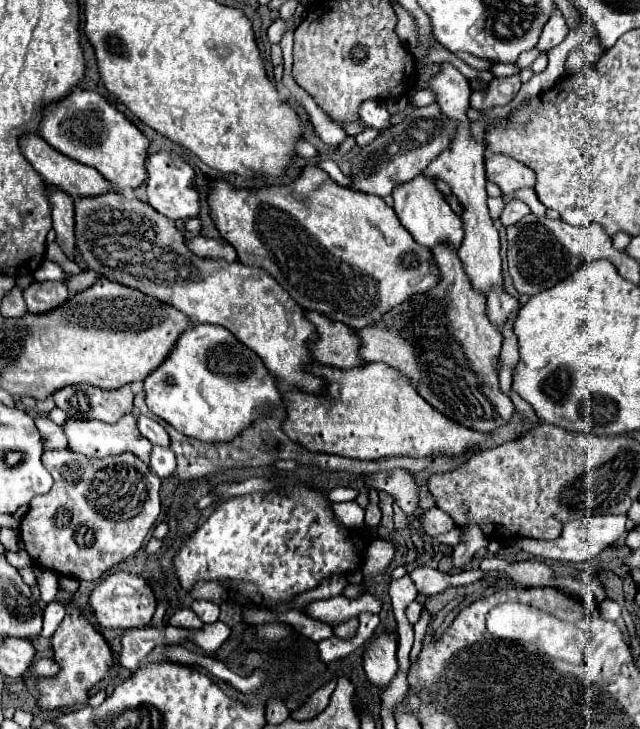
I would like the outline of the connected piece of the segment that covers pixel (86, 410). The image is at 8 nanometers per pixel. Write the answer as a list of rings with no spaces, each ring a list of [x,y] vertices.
[[[75,383],[55,391],[53,399],[55,405],[71,419],[99,419],[105,423],[117,423],[117,419],[133,411],[133,391],[129,385],[107,391],[91,387],[89,383]]]

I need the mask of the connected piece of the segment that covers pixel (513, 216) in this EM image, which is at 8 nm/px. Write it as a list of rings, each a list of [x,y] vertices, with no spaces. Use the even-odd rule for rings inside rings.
[[[509,201],[507,205],[505,205],[505,209],[503,209],[503,213],[501,213],[501,223],[505,225],[505,227],[509,227],[509,225],[515,225],[521,217],[525,217],[529,213],[529,207],[523,203],[523,201]]]

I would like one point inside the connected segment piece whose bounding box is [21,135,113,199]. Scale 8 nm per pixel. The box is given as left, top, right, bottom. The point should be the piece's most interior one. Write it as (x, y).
(78, 180)

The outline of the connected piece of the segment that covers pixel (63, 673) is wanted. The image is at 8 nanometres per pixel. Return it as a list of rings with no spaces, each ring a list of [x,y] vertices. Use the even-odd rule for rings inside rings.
[[[73,601],[65,603],[65,617],[51,637],[51,649],[53,649],[55,661],[59,663],[59,673],[53,677],[39,677],[35,681],[35,687],[39,691],[37,705],[45,711],[85,705],[89,699],[89,695],[87,695],[89,689],[95,687],[99,681],[103,681],[107,677],[109,669],[115,665],[109,643],[89,623],[89,619],[83,613],[79,613],[79,609]]]

